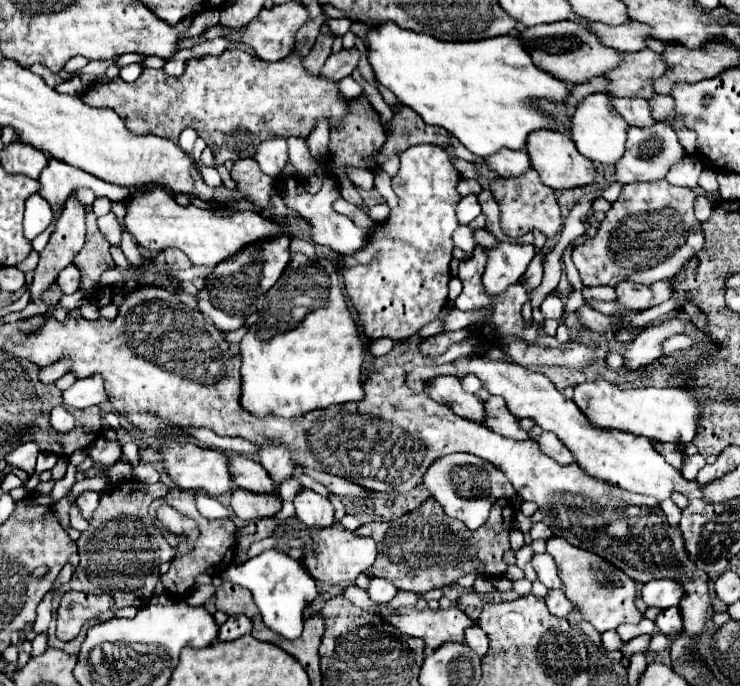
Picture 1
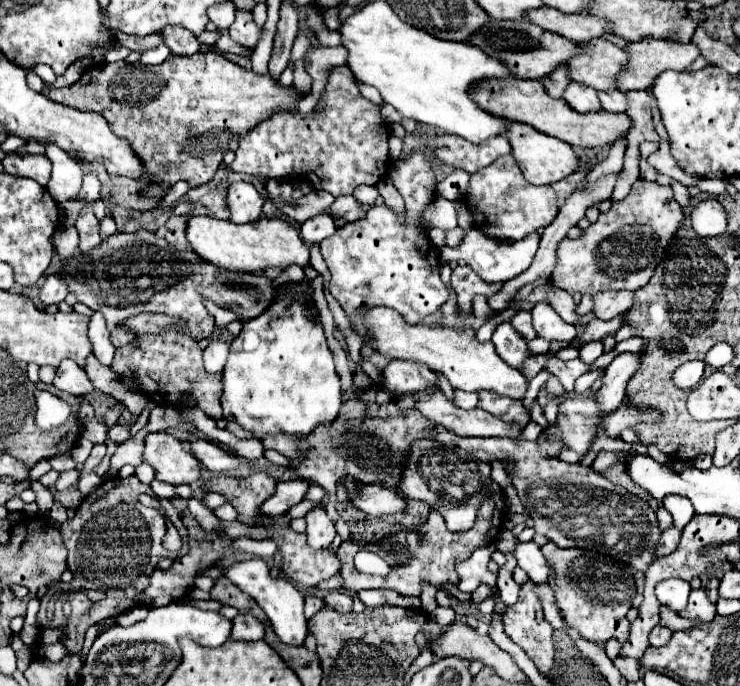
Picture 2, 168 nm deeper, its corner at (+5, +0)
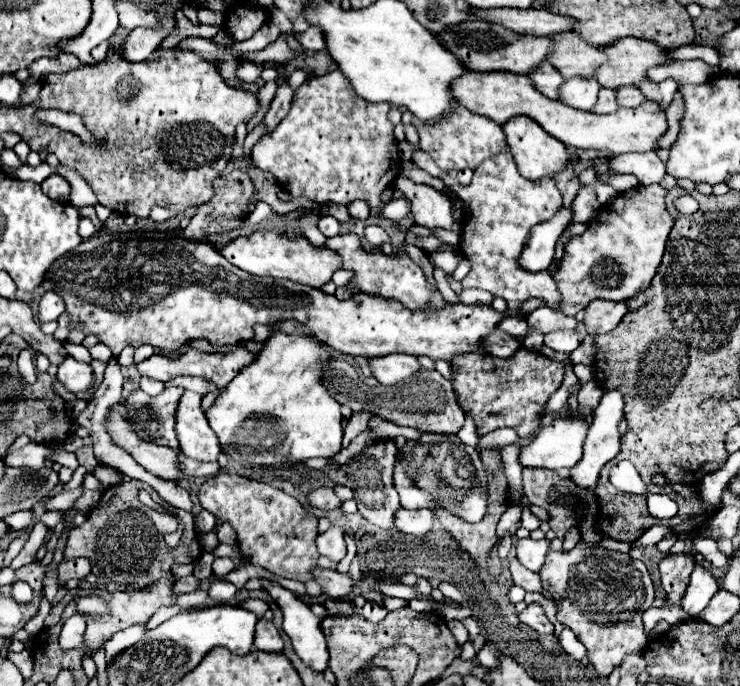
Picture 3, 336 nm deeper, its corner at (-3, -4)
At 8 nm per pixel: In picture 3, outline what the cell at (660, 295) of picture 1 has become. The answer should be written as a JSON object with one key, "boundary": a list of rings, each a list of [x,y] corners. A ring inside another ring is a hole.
{"boundary":[[[586,335],[586,339],[580,343],[580,347],[576,351],[570,353],[572,363],[584,363],[584,365],[592,365],[596,355],[596,343],[592,335]]]}

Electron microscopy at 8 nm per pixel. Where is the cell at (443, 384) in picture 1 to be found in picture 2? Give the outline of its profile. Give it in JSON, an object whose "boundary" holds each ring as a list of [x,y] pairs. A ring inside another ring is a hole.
{"boundary":[[[392,359],[380,377],[380,385],[388,389],[394,397],[426,391],[428,387],[436,387],[436,377],[426,365],[416,365],[416,361],[400,361]]]}

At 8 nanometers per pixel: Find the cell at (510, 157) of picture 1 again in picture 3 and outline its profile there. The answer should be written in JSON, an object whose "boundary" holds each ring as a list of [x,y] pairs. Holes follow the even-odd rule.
{"boundary":[[[456,107],[448,117],[440,119],[438,123],[420,127],[418,135],[420,135],[420,149],[428,151],[442,169],[456,169],[456,171],[466,167],[478,169],[478,165],[484,159],[494,157],[506,149],[506,135],[502,127],[488,117],[470,113],[466,107]]]}

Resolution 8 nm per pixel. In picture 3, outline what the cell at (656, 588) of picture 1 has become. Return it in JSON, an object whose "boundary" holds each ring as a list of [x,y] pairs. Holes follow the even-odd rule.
{"boundary":[[[696,565],[690,575],[690,583],[680,599],[680,605],[690,617],[696,617],[708,605],[708,601],[716,591],[718,591],[718,583],[714,575],[708,569]]]}

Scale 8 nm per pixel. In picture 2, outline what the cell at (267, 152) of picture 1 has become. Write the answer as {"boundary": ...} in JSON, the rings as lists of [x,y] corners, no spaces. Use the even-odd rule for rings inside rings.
{"boundary":[[[346,65],[332,69],[320,101],[324,105],[322,111],[308,115],[300,115],[298,111],[276,113],[260,121],[240,141],[230,169],[280,181],[304,175],[316,191],[328,191],[334,197],[352,195],[358,185],[376,185],[390,167],[390,133],[380,117],[380,107],[360,95],[356,79]]]}

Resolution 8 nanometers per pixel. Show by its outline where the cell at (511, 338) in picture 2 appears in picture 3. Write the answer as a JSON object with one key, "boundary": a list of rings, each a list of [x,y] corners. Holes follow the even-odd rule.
{"boundary":[[[492,331],[492,335],[484,337],[484,349],[500,359],[510,359],[514,357],[514,353],[520,349],[520,341],[508,333],[502,331]]]}

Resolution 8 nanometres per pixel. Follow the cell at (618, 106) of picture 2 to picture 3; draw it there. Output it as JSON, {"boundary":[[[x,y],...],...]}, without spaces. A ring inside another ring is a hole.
{"boundary":[[[600,89],[600,93],[598,93],[598,105],[592,111],[594,113],[614,113],[618,107],[620,105],[616,101],[616,91],[614,89]]]}

